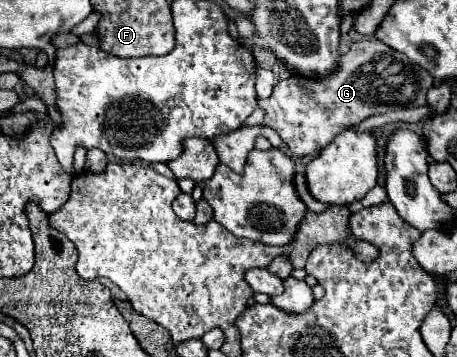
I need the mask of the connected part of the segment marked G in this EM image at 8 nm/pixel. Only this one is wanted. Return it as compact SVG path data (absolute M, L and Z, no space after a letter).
M360 40L350 46L346 54L342 54L338 66L332 74L326 78L306 78L306 76L290 76L286 80L280 80L274 86L274 92L266 100L258 100L258 106L264 110L262 126L270 126L278 136L288 144L290 152L296 156L310 156L320 152L336 134L340 134L344 128L350 128L354 124L360 124L362 120L384 114L388 110L402 110L410 106L424 106L426 104L426 92L430 90L434 78L428 70L418 68L412 64L404 54L392 50L390 46L382 44L380 40Z

